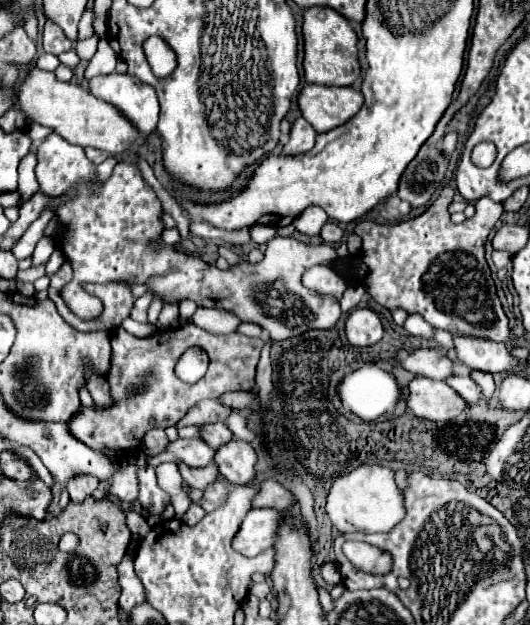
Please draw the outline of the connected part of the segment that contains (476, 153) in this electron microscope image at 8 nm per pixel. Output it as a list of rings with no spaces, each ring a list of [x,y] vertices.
[[[482,142],[476,145],[472,151],[472,162],[482,168],[488,168],[496,158],[496,147],[493,143]]]

